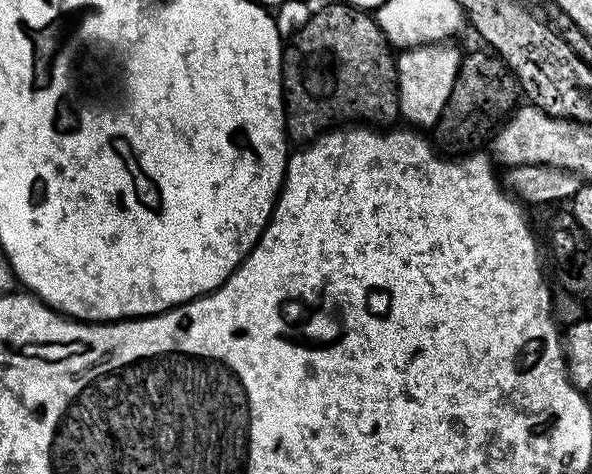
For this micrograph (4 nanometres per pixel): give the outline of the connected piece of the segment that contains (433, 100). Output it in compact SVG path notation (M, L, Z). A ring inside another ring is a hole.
M418 45L404 49L404 53L396 57L397 89L399 91L399 107L401 118L406 118L411 126L428 129L433 128L444 113L445 105L453 91L454 79L460 69L462 60L454 48L448 45Z

